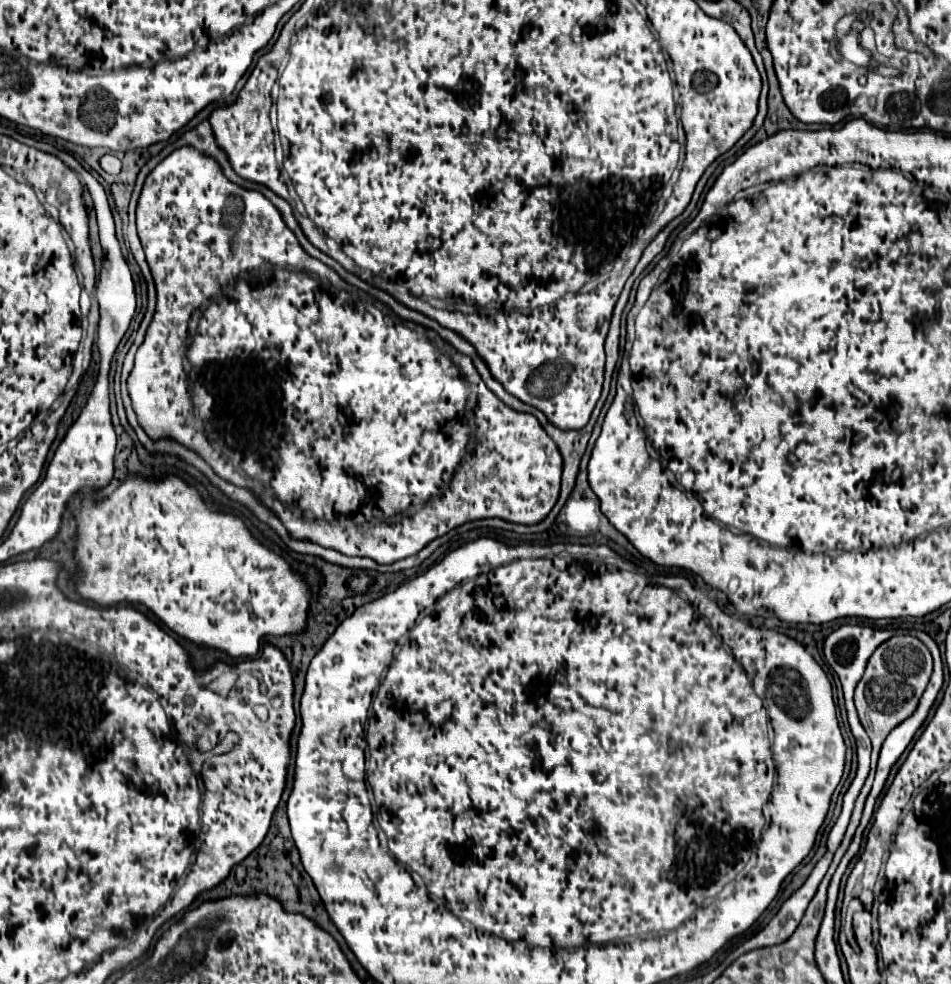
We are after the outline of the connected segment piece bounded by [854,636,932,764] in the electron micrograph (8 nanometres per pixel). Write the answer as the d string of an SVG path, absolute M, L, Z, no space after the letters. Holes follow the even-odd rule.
M894 636L886 640L868 660L866 672L856 686L854 702L858 710L858 718L872 742L872 762L876 764L880 746L888 732L896 728L902 720L906 720L918 706L918 700L930 680L932 674L932 654L916 636ZM892 676L898 676L894 682Z

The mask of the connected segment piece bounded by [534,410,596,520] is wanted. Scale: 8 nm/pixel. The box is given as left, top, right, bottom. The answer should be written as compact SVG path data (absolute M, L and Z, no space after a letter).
M536 410L536 412L534 412L534 416L540 420L542 428L550 434L550 438L558 444L560 454L562 454L562 458L564 458L562 490L560 490L560 498L558 498L556 506L554 506L554 508L552 508L552 512L548 514L548 520L550 520L550 518L556 518L556 514L560 512L560 508L564 506L564 502L566 502L568 494L570 494L570 492L572 492L572 488L574 488L576 474L578 474L578 466L580 466L580 458L582 458L582 454L584 454L584 450L586 450L586 444L588 444L588 440L590 440L590 434L592 434L592 428L594 428L596 418L592 418L592 420L588 422L588 426L586 426L586 428L582 428L582 430L562 432L562 430L554 428L554 426L546 420L546 416L544 416L540 410Z

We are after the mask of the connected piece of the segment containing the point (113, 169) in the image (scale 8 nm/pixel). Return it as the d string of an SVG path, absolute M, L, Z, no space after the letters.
M112 154L102 156L102 158L100 158L100 166L102 166L108 174L120 174L120 170L122 170L122 162L120 162L116 156L112 156Z

